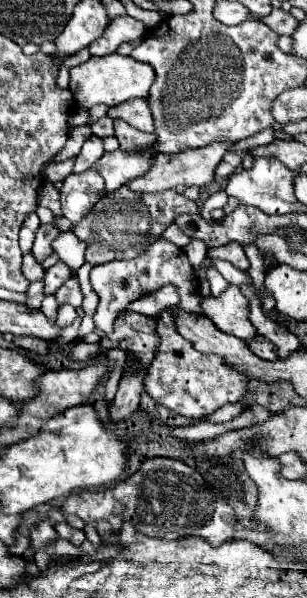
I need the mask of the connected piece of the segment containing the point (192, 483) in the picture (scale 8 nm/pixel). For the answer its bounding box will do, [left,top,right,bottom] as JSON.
[62,458,236,546]

